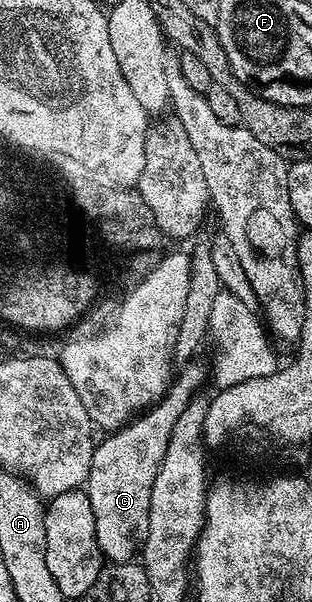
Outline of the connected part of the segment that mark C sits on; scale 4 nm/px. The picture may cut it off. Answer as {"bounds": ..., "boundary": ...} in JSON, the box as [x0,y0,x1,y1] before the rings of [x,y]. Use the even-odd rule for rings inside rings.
{"bounds":[87,366,201,565],"boundary":[[[182,366],[178,375],[176,372],[175,378],[148,413],[126,423],[121,430],[106,434],[105,440],[102,443],[100,440],[93,448],[87,490],[91,511],[95,513],[99,549],[113,565],[130,562],[144,540],[151,509],[151,489],[155,485],[159,465],[163,465],[163,457],[171,441],[171,429],[175,429],[175,421],[179,421],[183,409],[187,409],[190,399],[194,398],[193,386],[201,375],[200,369],[193,366]]]}

